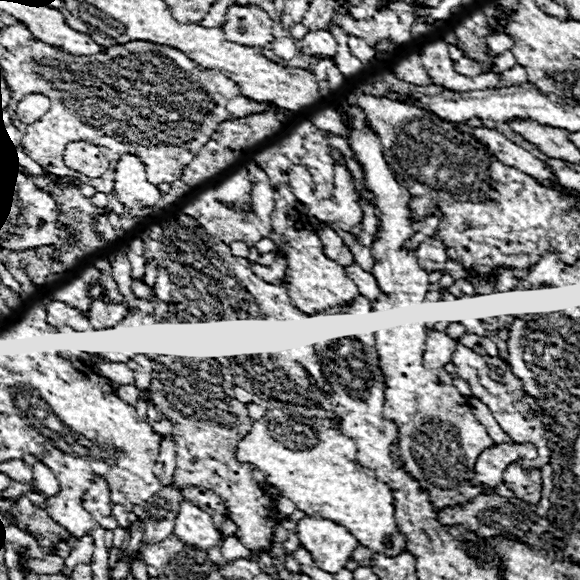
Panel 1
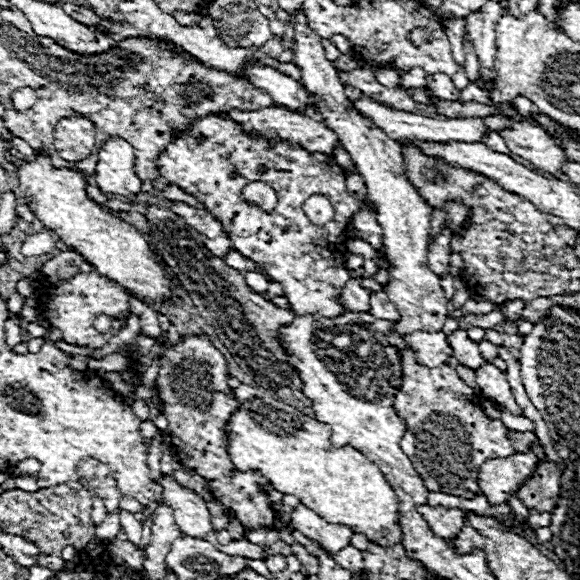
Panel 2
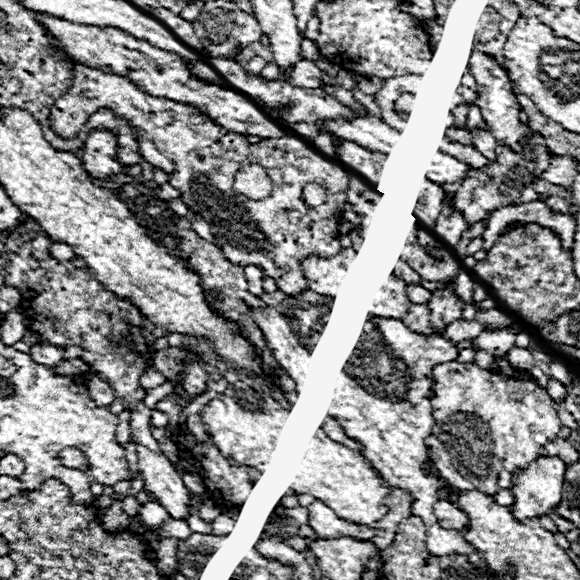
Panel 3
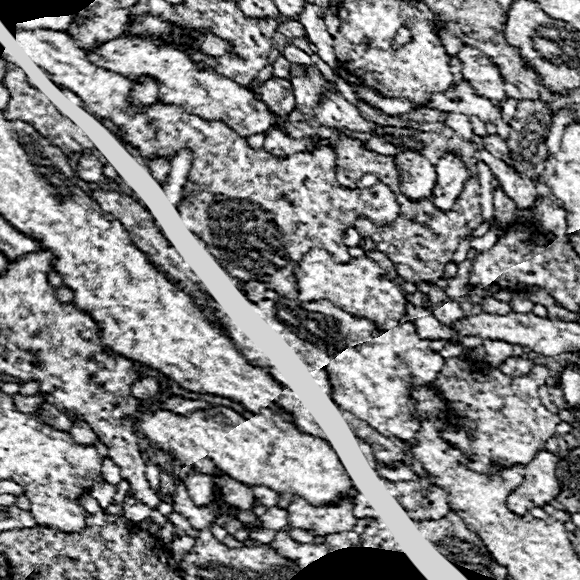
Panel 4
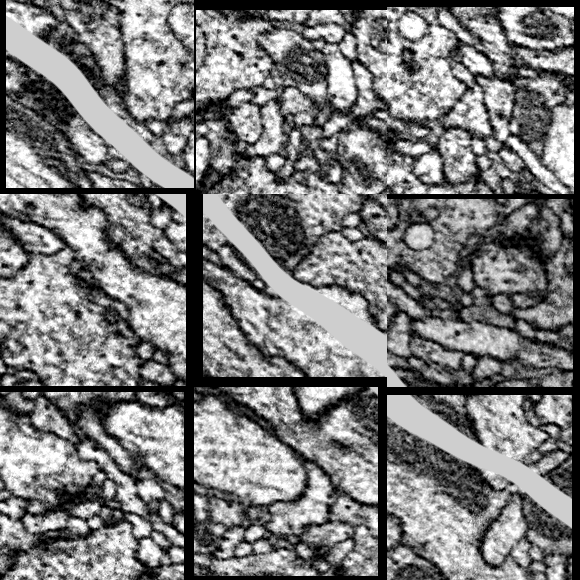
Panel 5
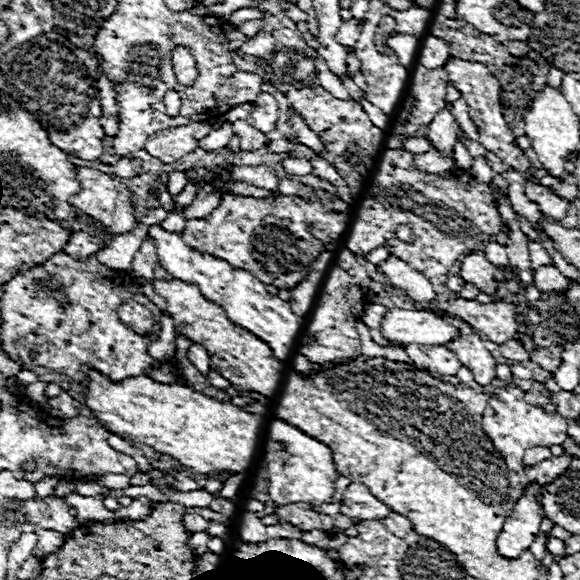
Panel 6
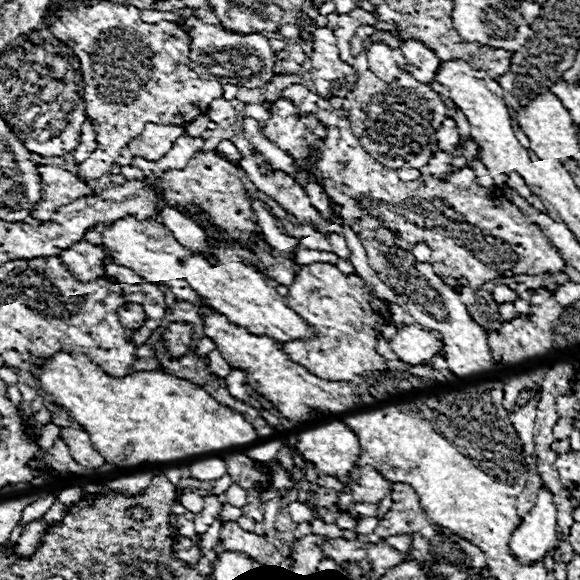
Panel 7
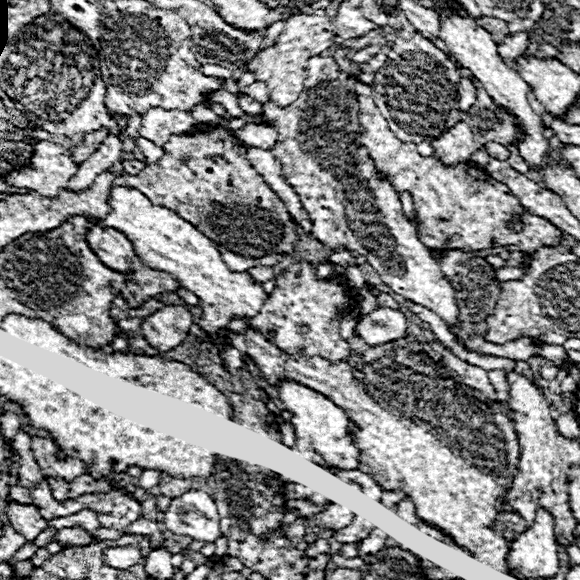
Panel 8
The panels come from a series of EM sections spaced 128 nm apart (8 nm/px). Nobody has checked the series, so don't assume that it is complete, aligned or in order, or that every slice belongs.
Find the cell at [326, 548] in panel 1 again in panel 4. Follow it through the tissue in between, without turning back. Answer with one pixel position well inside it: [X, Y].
[320, 520]

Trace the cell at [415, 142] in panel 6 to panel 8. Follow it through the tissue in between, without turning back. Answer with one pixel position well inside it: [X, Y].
[489, 123]

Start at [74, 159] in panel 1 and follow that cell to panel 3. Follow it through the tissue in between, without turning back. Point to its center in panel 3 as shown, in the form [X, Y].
[277, 233]

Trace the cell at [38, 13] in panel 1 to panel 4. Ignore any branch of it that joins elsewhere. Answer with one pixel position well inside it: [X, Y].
[215, 98]

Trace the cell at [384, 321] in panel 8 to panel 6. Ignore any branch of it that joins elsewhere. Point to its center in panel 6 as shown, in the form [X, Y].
[406, 327]

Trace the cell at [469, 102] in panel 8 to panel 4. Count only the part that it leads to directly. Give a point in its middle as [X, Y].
[452, 173]

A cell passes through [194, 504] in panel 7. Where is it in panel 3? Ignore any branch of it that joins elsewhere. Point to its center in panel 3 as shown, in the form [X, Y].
[131, 450]

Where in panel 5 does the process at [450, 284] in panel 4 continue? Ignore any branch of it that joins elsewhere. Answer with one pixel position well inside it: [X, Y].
[465, 281]

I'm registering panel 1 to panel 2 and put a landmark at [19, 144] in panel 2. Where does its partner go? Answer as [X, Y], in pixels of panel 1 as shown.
[29, 155]

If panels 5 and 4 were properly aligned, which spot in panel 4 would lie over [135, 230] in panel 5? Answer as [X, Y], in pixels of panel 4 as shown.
[131, 236]

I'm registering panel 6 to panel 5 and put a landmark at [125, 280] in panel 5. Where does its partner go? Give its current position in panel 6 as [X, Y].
[147, 279]

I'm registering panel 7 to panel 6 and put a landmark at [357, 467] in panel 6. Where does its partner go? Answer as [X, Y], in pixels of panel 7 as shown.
[378, 452]

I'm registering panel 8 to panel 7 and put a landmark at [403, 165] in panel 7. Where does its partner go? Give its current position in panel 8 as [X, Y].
[421, 132]

